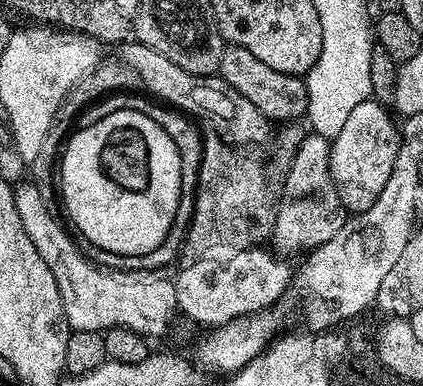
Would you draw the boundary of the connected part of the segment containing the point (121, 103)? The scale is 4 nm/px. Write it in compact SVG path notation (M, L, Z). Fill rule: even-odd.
M120 91L114 95L108 95L98 100L94 105L88 105L79 114L77 125L81 129L93 127L93 123L101 123L101 119L105 119L105 115L113 115L113 111L117 111L118 109L132 109L141 115L149 115L149 119L153 119L153 123L160 125L165 131L165 135L169 135L169 139L173 139L173 143L177 147L177 155L181 155L181 199L177 203L177 215L173 219L173 223L169 227L169 235L165 235L161 247L157 247L153 252L146 253L140 257L128 257L125 261L126 268L128 269L153 269L159 271L164 268L162 265L167 265L174 257L176 260L180 256L183 241L187 238L187 232L191 226L193 211L195 210L195 196L197 195L197 183L199 182L199 172L201 171L205 133L202 133L195 126L198 124L188 114L174 107L168 107L166 104L156 103L146 96L143 96L144 98L135 96L139 95L128 95L126 92Z

